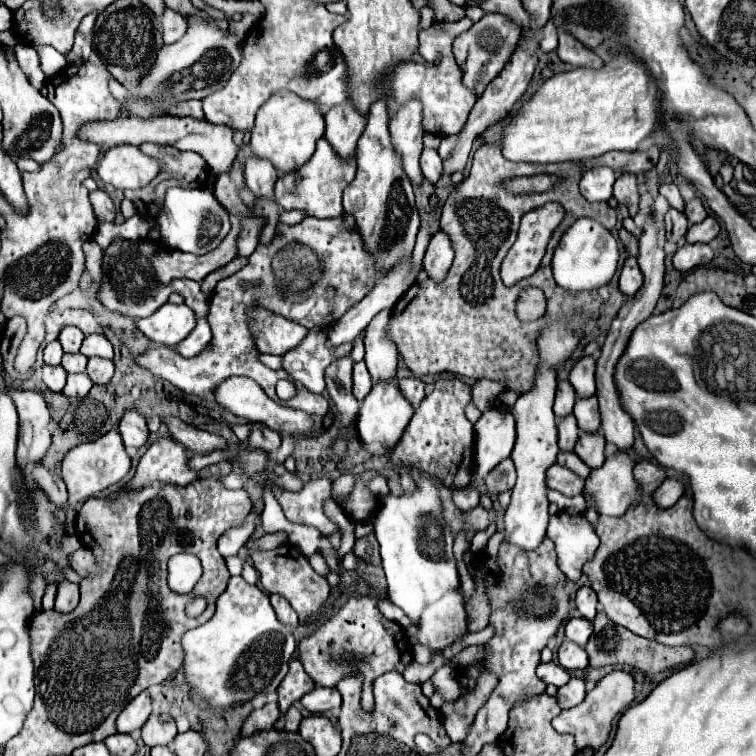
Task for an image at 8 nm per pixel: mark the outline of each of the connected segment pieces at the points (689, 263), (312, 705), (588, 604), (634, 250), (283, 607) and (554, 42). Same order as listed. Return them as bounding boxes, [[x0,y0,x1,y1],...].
[[674,244,714,272],[300,688,340,712],[576,586,598,620],[618,228,638,256],[270,594,298,628],[540,24,558,52]]

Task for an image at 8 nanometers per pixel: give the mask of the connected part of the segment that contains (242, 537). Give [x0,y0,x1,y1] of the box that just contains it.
[218,510,256,558]

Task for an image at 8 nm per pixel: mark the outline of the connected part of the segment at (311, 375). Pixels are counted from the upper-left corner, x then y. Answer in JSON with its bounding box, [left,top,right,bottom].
[282,326,332,394]

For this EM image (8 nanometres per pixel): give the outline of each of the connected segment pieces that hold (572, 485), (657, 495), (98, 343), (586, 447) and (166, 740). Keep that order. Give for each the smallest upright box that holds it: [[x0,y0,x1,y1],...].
[[546,464,584,496],[654,478,684,508],[80,336,112,358],[574,432,606,468],[142,714,176,746]]

